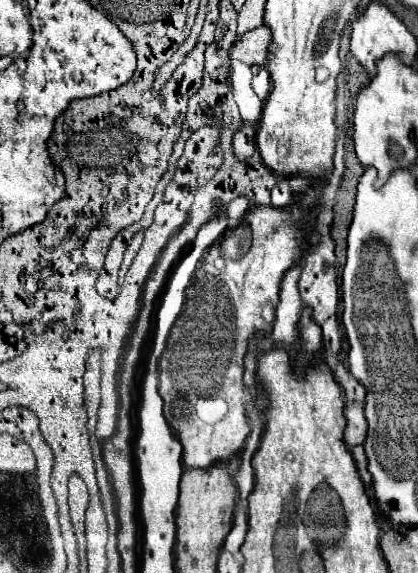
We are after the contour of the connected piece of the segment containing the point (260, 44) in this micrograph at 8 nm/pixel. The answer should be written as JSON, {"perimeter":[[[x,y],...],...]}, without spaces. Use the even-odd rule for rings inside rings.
{"perimeter":[[[256,27],[250,33],[244,33],[240,37],[240,43],[236,41],[230,49],[230,59],[242,61],[246,65],[266,65],[268,63],[268,47],[270,47],[272,35],[268,27]]]}

